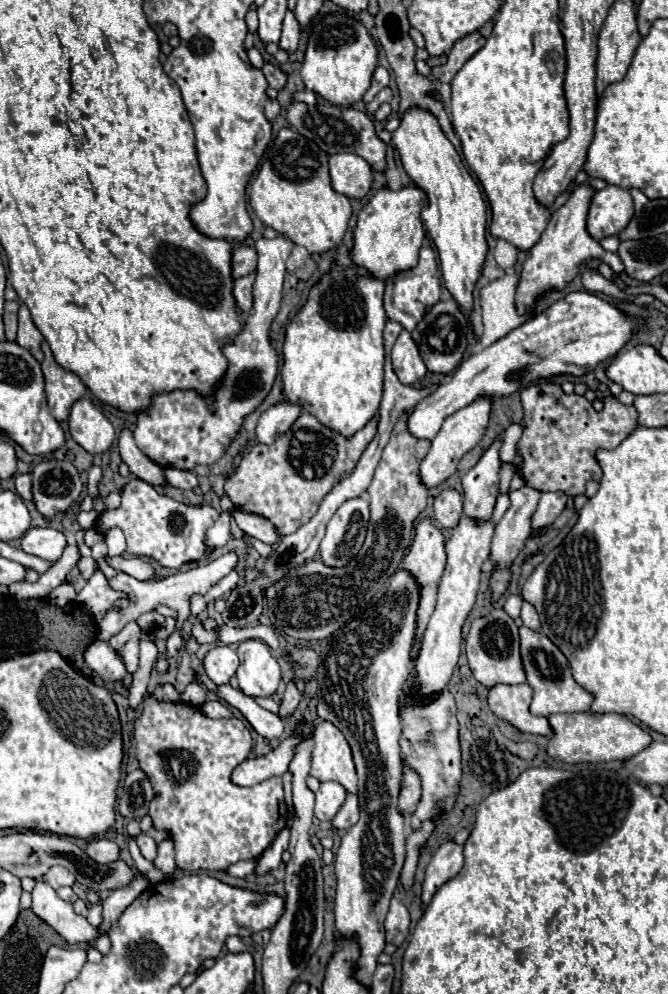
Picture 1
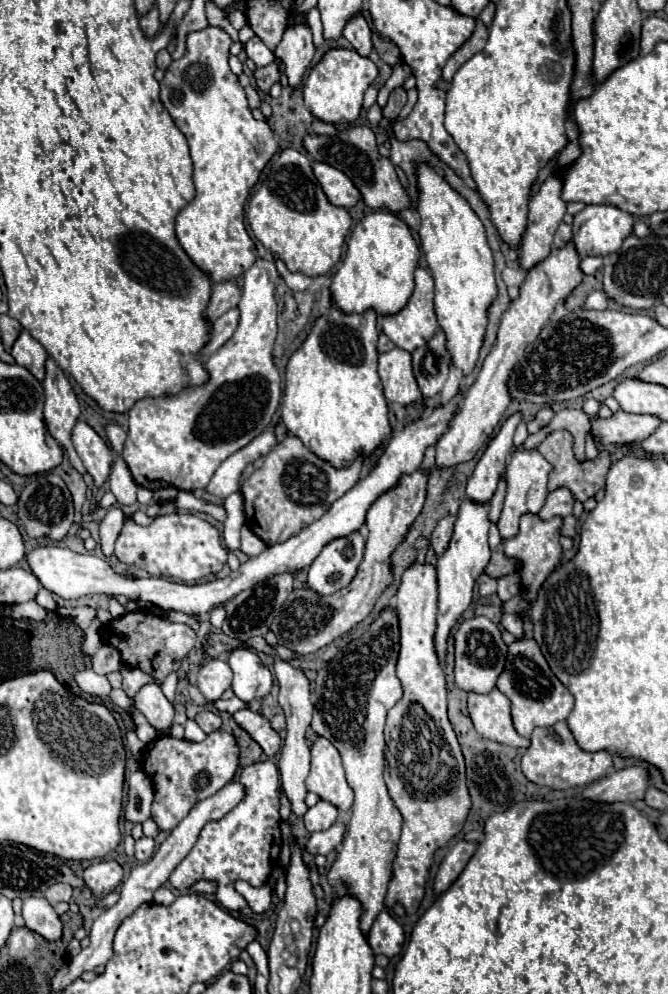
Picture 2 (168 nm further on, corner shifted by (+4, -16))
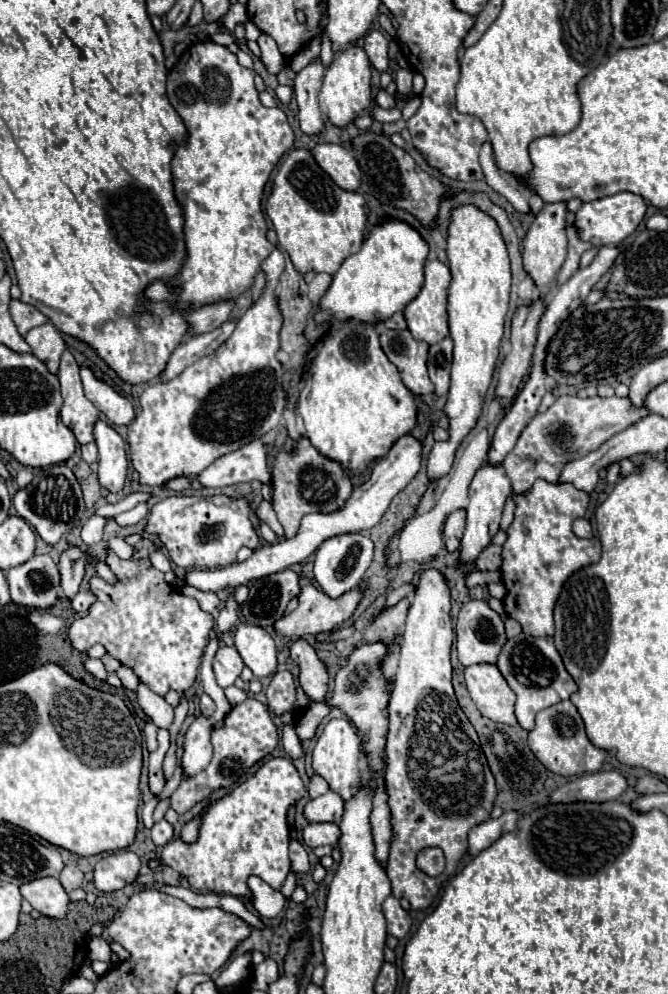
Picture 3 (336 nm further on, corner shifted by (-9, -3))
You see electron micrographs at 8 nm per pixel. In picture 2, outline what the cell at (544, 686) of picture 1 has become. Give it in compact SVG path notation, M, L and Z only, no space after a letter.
M517 640L509 646L505 668L497 680L497 690L509 698L513 726L525 738L531 736L531 730L535 726L551 726L559 720L565 720L575 702L573 694L551 672L535 640Z

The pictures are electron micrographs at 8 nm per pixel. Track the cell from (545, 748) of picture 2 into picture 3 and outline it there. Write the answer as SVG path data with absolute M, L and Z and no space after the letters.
M562 701L562 703L556 703L554 707L540 711L536 715L536 729L532 729L528 735L528 745L534 751L536 759L546 769L562 777L600 771L608 757L608 751L598 749L588 741L586 731L584 731L584 721L578 709L572 705L572 701Z

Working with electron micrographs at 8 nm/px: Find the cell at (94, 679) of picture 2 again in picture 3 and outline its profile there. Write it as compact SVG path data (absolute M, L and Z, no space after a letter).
M88 659L88 661L84 663L84 667L86 667L88 673L92 673L92 675L98 677L98 679L106 679L106 677L110 675L110 671L104 667L104 663L102 663L100 659Z

